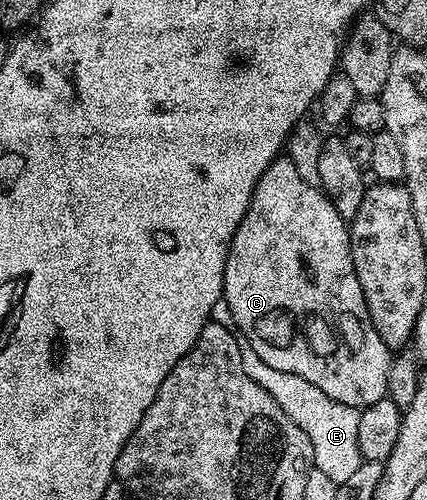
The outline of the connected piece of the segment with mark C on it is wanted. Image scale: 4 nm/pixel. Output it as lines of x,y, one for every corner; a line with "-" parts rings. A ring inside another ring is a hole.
278,157
262,173
255,185
247,213
243,221
239,221
239,229
235,229
235,237
229,242
227,265
223,273
223,297
227,301
227,309
231,309
232,326
240,335
247,337
247,341
251,341
251,349
255,349
255,353
259,353
259,357
263,357
263,361
267,361
271,369
279,369
283,373
295,373
295,377
303,377
303,381
311,381
311,385
323,389
327,397
358,409
370,407
375,405
375,401
386,398
391,348
383,341
383,337
379,337
379,333
375,333
375,325
371,325
371,317
367,313
367,301
363,297
359,277
355,277
355,269
351,261
347,221
339,217
335,205
327,198
320,186
303,181
303,177
299,177
295,165
288,157

